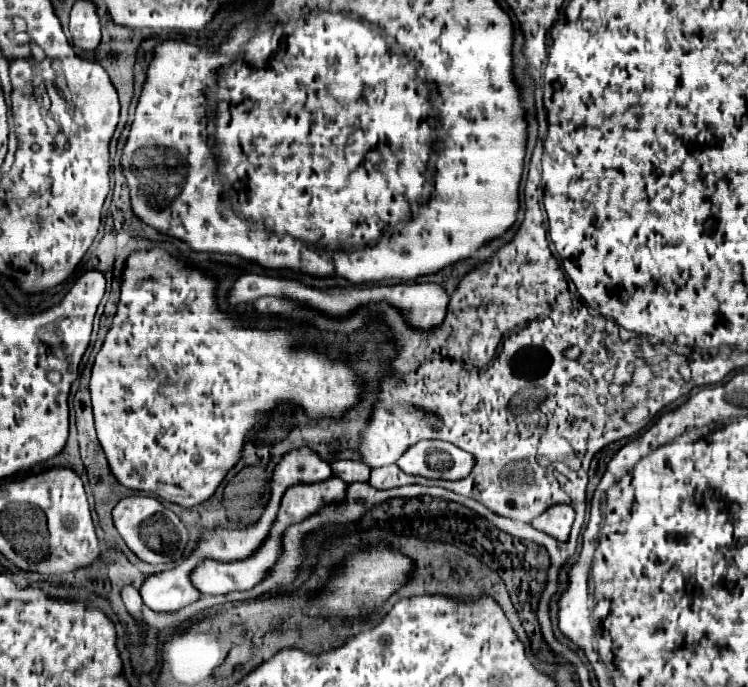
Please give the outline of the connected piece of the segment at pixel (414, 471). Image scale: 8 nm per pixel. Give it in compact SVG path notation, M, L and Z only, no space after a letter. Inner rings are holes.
M420 441L412 445L396 463L404 473L428 479L458 481L470 475L476 461L474 455L446 441Z

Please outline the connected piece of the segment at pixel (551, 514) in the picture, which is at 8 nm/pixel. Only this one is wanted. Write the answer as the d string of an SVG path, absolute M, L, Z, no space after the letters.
M554 505L546 513L536 517L532 521L532 527L566 543L572 523L574 523L574 509L570 509L568 505Z

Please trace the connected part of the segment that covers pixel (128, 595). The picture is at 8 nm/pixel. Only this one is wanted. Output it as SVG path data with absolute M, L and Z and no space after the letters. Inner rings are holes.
M124 587L122 589L122 601L124 601L124 605L126 605L126 609L128 609L130 615L134 615L136 619L142 619L140 611L142 611L144 603L142 603L140 593L134 587Z

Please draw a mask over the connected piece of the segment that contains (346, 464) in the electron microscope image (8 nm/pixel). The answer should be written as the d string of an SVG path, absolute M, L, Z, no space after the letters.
M334 461L330 467L332 467L334 475L338 475L346 483L368 481L368 477L370 477L370 467L362 461Z

